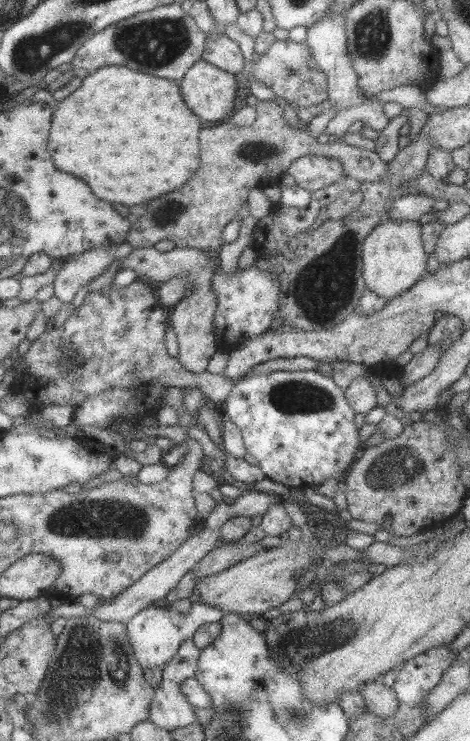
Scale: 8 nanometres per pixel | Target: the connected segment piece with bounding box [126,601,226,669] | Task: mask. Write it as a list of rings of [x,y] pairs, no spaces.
[[[201,601],[193,604],[191,611],[187,615],[176,611],[171,606],[169,608],[158,608],[153,604],[150,607],[143,608],[126,623],[128,638],[130,639],[138,664],[143,669],[158,666],[163,668],[179,651],[178,647],[182,644],[182,641],[192,639],[195,635],[194,632],[201,626],[220,622],[220,619],[225,614],[226,612],[223,610]]]

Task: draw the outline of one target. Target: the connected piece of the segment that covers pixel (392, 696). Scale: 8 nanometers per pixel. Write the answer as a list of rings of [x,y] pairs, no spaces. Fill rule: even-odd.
[[[378,679],[365,682],[359,693],[369,711],[376,713],[380,718],[392,718],[400,705],[393,688]]]

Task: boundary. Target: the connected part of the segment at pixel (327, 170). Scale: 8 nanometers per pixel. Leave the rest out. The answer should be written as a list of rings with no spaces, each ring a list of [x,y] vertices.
[[[315,154],[297,158],[286,172],[286,177],[292,178],[295,184],[310,193],[330,186],[345,175],[339,160]]]

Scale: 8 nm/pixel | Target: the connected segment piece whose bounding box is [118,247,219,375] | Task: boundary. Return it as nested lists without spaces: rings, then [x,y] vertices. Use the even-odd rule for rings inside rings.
[[[176,247],[168,252],[159,252],[156,248],[135,248],[126,258],[120,260],[119,270],[134,270],[138,279],[148,278],[157,282],[166,283],[177,277],[188,277],[190,289],[186,299],[174,306],[169,321],[177,334],[179,342],[179,363],[193,374],[200,375],[207,372],[207,366],[213,354],[219,350],[216,344],[215,332],[212,329],[212,320],[216,316],[218,301],[212,291],[212,278],[216,274],[215,261],[210,258],[210,252],[196,248]]]

